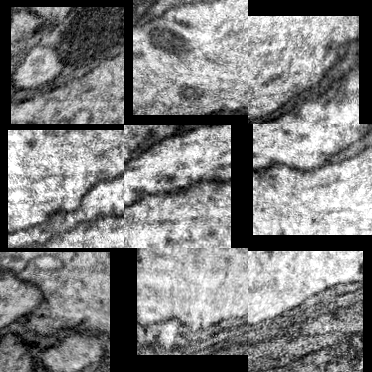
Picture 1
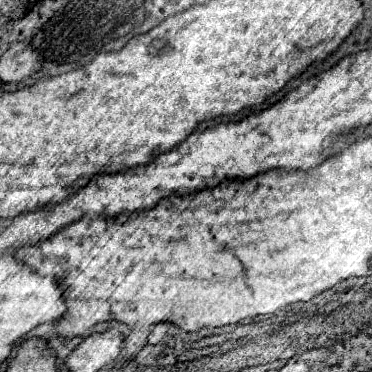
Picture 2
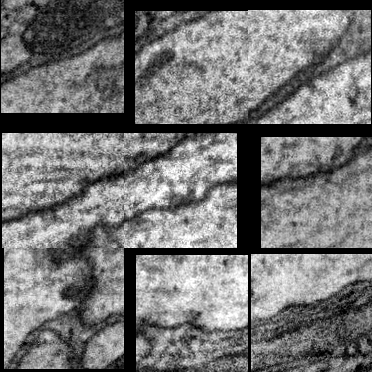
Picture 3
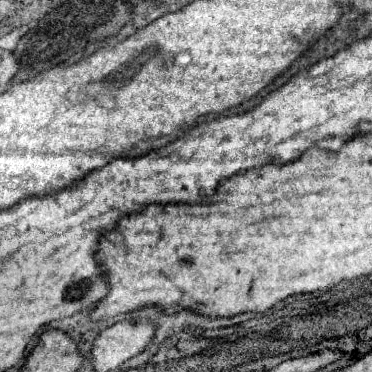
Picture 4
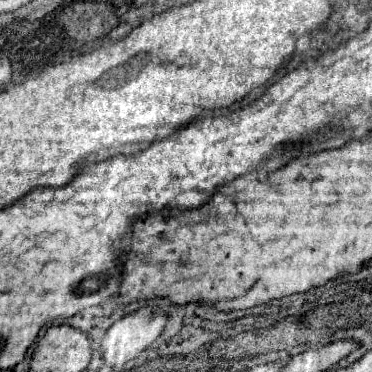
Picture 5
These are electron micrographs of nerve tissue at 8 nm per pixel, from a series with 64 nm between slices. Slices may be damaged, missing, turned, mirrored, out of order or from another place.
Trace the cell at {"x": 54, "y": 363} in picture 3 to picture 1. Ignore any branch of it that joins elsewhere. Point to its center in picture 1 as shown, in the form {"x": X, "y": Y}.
{"x": 9, "y": 370}

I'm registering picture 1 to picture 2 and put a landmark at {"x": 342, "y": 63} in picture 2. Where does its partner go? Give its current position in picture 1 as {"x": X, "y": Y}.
{"x": 332, "y": 79}

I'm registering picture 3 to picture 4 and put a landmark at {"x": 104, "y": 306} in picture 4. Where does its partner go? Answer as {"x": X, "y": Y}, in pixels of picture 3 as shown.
{"x": 107, "y": 303}

